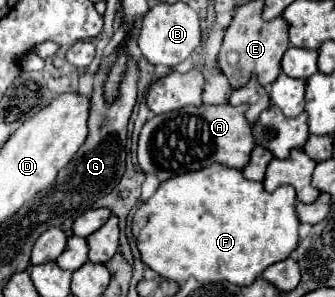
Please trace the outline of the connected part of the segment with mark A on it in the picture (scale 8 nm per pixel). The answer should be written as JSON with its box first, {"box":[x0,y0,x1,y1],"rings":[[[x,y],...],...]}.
{"box":[139,106,257,180],"rings":[[[189,106],[177,112],[153,116],[145,122],[139,134],[139,166],[145,174],[155,174],[159,180],[169,180],[173,176],[181,176],[187,172],[195,172],[201,168],[211,166],[213,162],[225,164],[229,168],[243,170],[249,160],[251,152],[257,146],[253,136],[253,126],[245,118],[247,106]]]}

